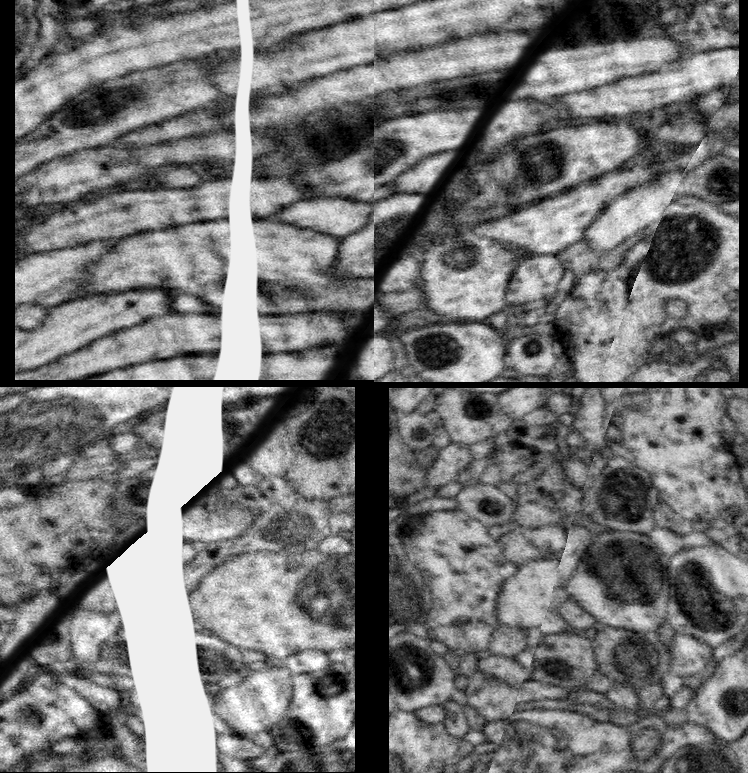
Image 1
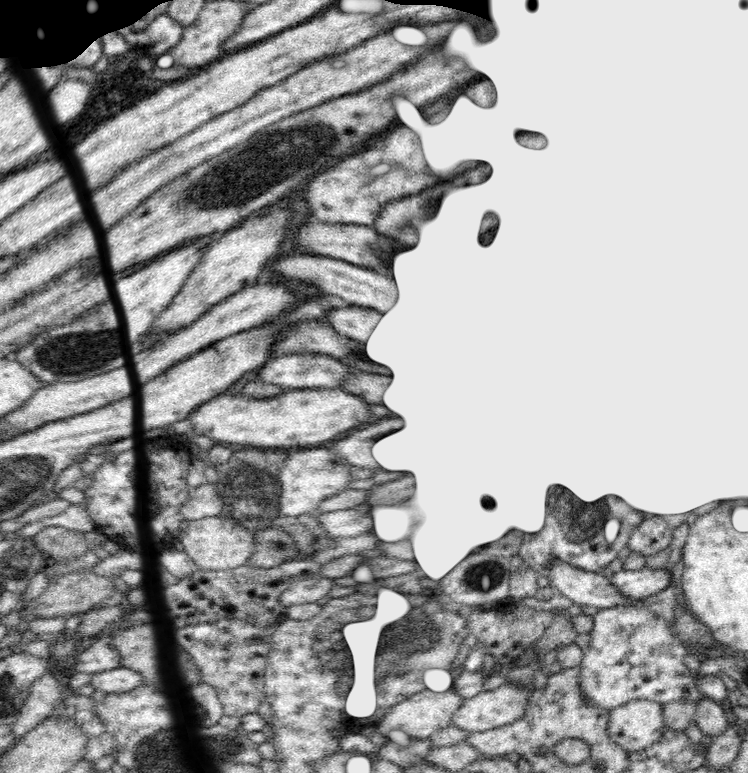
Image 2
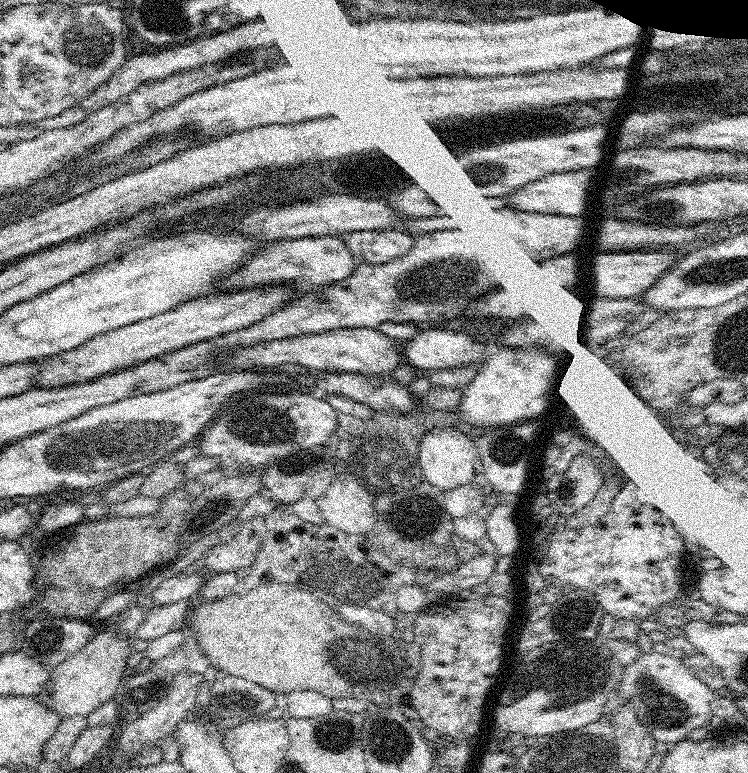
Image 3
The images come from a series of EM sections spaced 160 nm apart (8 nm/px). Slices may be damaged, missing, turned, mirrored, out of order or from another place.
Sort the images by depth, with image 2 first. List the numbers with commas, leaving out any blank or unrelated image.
2, 3, 1

